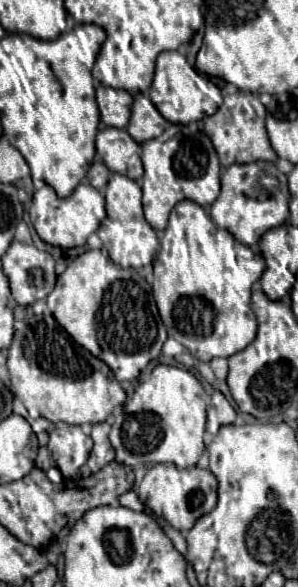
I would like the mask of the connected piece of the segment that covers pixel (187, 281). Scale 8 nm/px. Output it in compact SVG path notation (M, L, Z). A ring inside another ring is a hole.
M190 200L179 202L169 215L165 236L159 244L159 254L153 262L155 280L152 296L169 336L181 342L195 358L203 362L209 362L215 356L227 358L251 344L257 330L257 320L249 306L251 288L264 270L263 256L255 254L249 246L235 242L227 230L215 226L205 207ZM194 296L202 298L203 302L211 302L211 306L201 308L201 300L197 298L197 302L193 302ZM209 310L211 328L207 332L205 322Z

